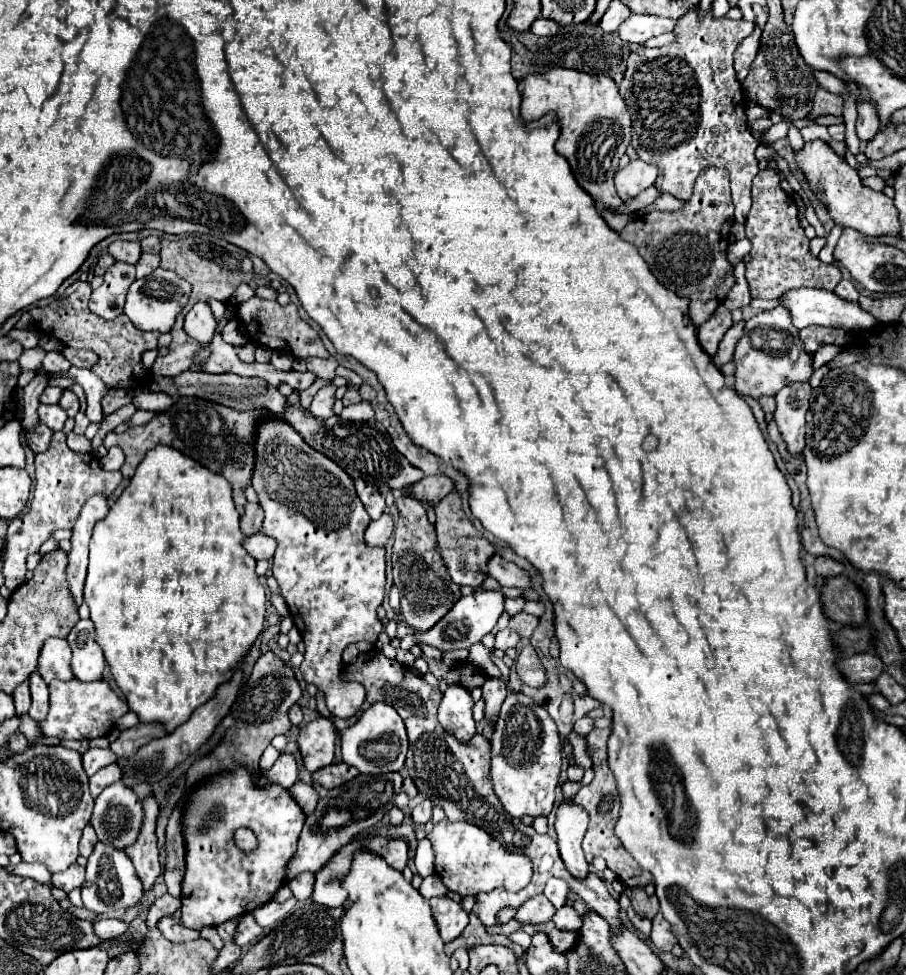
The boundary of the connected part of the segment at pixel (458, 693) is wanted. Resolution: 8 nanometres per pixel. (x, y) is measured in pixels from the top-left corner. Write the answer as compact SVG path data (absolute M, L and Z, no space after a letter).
M449 685L439 705L439 723L453 733L461 743L467 743L475 735L475 721L471 717L473 699L461 685Z

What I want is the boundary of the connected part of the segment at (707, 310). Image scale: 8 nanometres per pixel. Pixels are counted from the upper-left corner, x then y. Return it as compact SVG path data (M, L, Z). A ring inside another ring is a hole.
M705 169L697 177L693 197L677 211L653 211L637 217L619 233L623 241L637 247L647 261L651 273L669 291L689 299L689 317L693 325L705 323L723 303L735 285L733 265L727 261L727 237L733 227L733 201L729 189L729 173L725 169Z

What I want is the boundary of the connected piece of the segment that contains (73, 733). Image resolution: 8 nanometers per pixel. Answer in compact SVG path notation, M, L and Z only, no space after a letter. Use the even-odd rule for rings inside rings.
M77 679L71 681L51 681L49 683L49 693L51 693L51 707L49 715L45 721L39 723L39 729L47 737L59 737L59 739L97 739L105 737L115 721L123 717L129 709L127 703L109 687L107 681L91 681L91 683L81 683Z

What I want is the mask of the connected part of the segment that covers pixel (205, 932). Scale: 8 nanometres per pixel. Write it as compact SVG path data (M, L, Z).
M205 927L205 929L201 929L201 937L205 937L217 951L221 951L221 947L223 947L223 939L217 935L215 927Z

